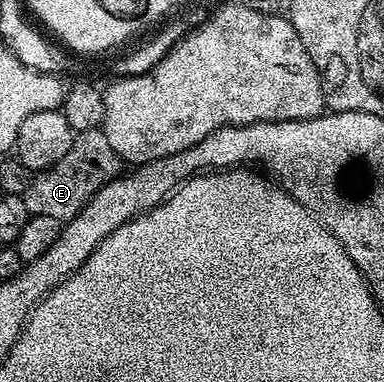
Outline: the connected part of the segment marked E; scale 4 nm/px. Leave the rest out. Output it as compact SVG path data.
M102 129L81 130L71 139L71 147L57 164L53 164L48 170L38 171L27 185L27 191L23 195L25 208L29 208L31 215L53 216L60 224L67 222L89 199L103 187L106 182L112 182L120 174L124 173L125 163L123 159L113 152L109 140L103 135Z

